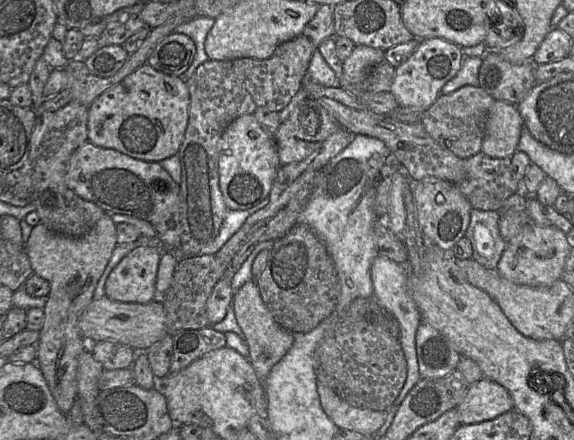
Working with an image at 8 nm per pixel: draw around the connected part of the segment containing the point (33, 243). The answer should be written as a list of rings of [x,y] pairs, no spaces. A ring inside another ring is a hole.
[[[104,213],[96,224],[80,237],[70,237],[55,233],[39,222],[33,226],[28,241],[26,252],[28,254],[33,272],[49,282],[50,291],[44,309],[44,323],[39,333],[39,340],[32,344],[38,348],[37,365],[40,368],[58,409],[67,414],[77,398],[77,370],[78,358],[85,350],[85,340],[80,333],[79,318],[85,308],[93,300],[94,291],[99,278],[111,258],[117,245],[116,224],[109,213]]]

